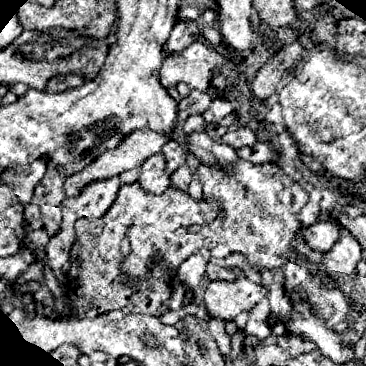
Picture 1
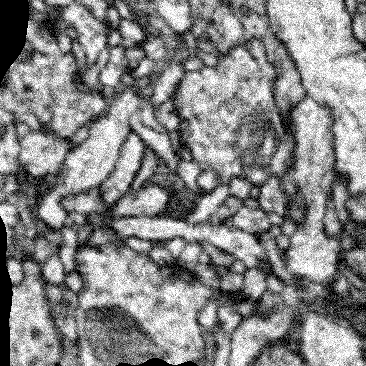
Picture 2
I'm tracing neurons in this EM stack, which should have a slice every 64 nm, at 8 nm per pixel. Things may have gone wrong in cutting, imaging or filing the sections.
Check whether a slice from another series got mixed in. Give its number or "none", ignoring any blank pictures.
none

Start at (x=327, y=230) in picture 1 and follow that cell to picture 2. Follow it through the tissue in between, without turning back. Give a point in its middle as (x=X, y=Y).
(x=118, y=185)

